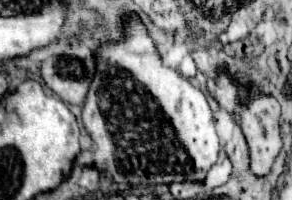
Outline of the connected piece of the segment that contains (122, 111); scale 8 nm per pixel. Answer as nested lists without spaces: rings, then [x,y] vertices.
[[[137,16],[127,20],[125,40],[121,44],[97,50],[97,72],[83,104],[83,126],[89,132],[95,148],[81,150],[77,156],[79,166],[95,166],[103,178],[111,176],[113,182],[137,184],[173,184],[185,180],[203,180],[209,168],[219,158],[219,136],[215,120],[205,94],[195,88],[187,78],[181,78],[175,70],[161,64],[155,44],[147,34],[147,28]]]

